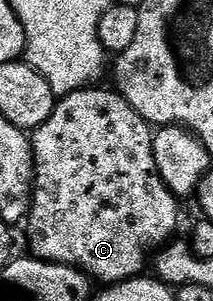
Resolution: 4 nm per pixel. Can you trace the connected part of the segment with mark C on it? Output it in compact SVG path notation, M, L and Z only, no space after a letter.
M90 85L80 91L72 91L69 95L62 95L57 100L51 117L43 125L39 125L36 131L32 132L34 153L34 179L33 196L27 218L29 225L29 247L32 258L42 259L44 263L62 263L65 267L75 267L85 272L90 280L101 282L101 285L112 285L114 283L125 283L129 279L136 279L142 274L145 262L150 262L151 256L160 251L166 243L174 238L177 231L177 222L181 219L181 207L178 196L167 189L167 185L159 177L155 165L153 153L153 132L154 128L127 101L122 97L120 91L110 89L104 91L101 85Z

